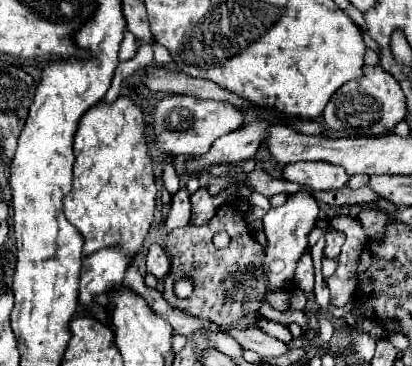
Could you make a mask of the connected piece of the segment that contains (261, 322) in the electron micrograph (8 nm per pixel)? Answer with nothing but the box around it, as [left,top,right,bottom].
[257,315,293,343]

